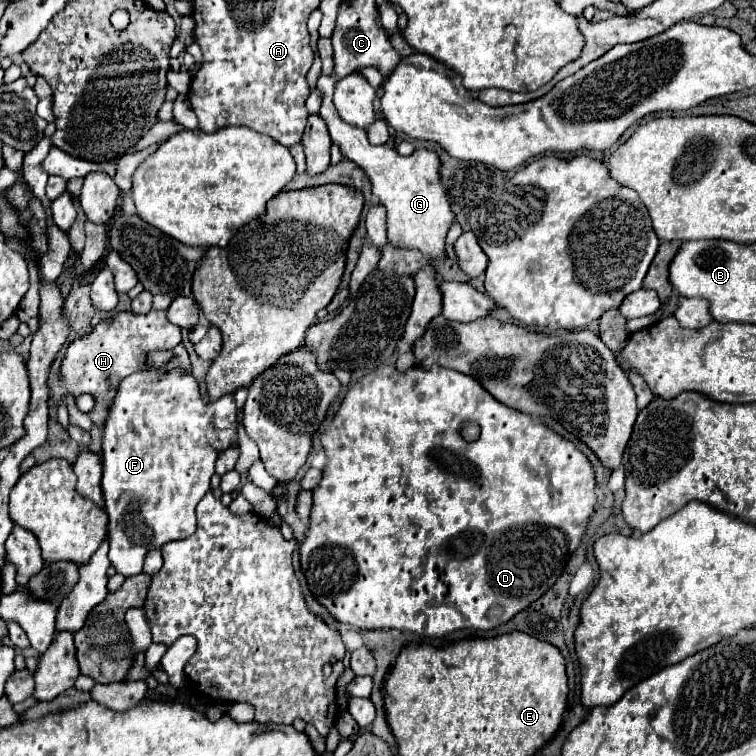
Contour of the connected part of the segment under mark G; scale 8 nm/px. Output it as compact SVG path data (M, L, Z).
M328 75L318 77L316 89L320 89L320 93L322 93L320 117L328 125L332 143L336 143L340 147L342 157L350 159L360 169L364 169L364 173L368 175L368 179L372 183L372 193L386 207L386 211L388 211L388 241L396 249L416 249L430 259L444 261L446 259L444 239L446 239L446 233L450 231L450 227L456 225L456 215L452 213L448 191L444 189L444 185L440 181L438 153L432 149L420 147L420 149L414 149L412 155L404 157L388 145L378 145L378 147L370 145L364 129L356 129L356 127L348 125L336 113L336 107L332 103L334 85L336 85L334 77L328 77Z

